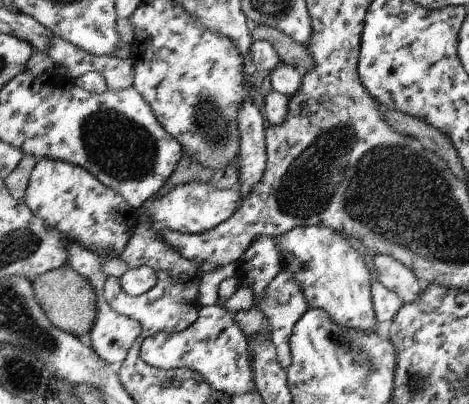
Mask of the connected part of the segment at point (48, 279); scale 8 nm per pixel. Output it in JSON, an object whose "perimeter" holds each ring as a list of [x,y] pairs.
{"perimeter":[[[67,264],[38,278],[34,284],[34,290],[36,290],[40,304],[57,327],[69,333],[74,332],[83,338],[85,333],[92,331],[100,312],[100,296],[98,296],[98,292],[96,292],[96,288],[90,279]]]}

